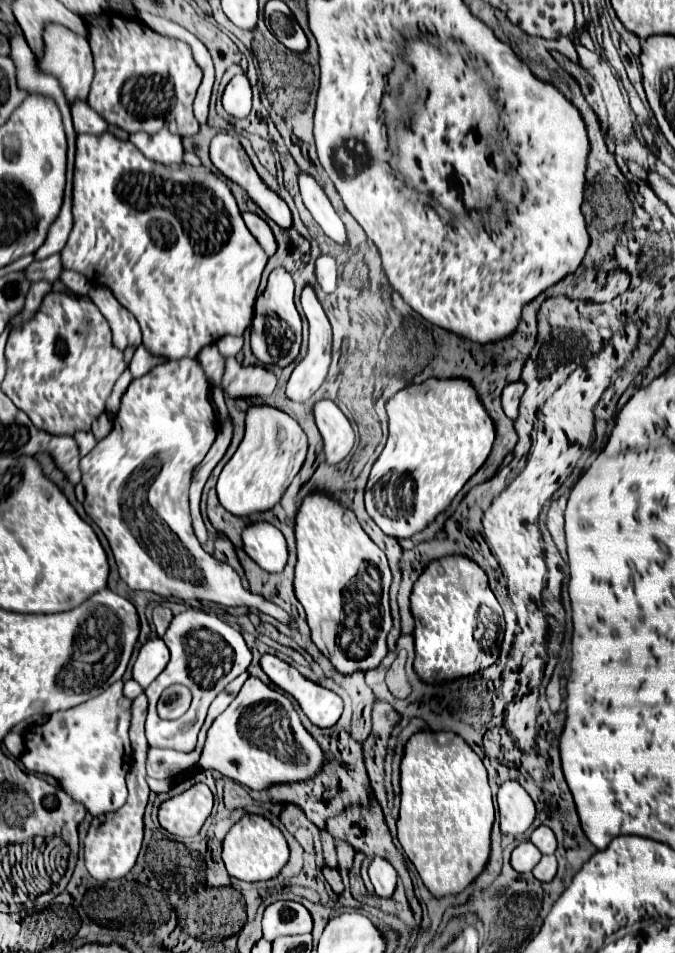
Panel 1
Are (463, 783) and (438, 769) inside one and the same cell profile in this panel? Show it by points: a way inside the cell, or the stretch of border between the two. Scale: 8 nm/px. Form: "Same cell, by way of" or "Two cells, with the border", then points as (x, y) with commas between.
Same cell, by way of (451, 778)

